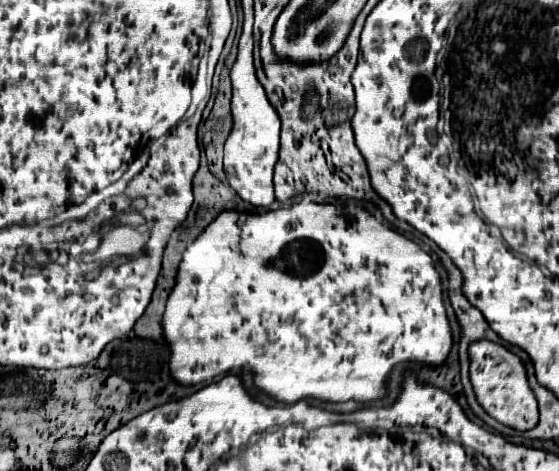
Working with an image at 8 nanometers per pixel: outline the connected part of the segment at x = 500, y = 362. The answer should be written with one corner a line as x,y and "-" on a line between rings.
479,339
469,345
469,375
473,383
473,391
477,395
479,405
499,423
517,429
517,431
529,431
537,427
539,423
539,411
537,411
537,399
527,383
527,373
517,355
507,351
503,345

